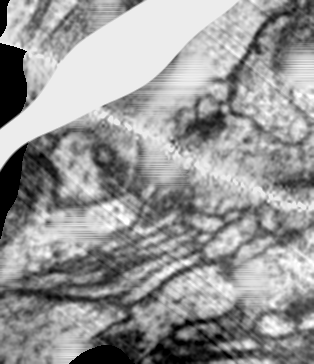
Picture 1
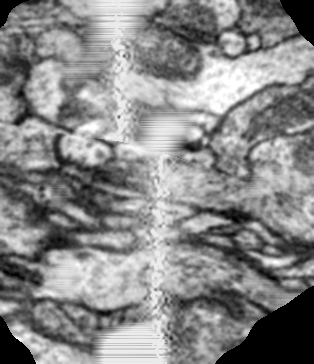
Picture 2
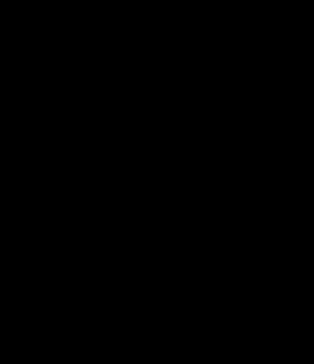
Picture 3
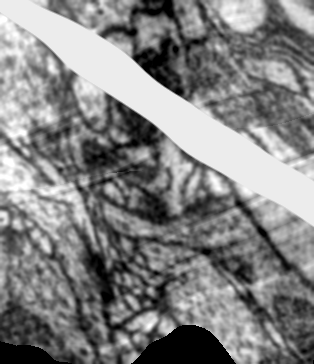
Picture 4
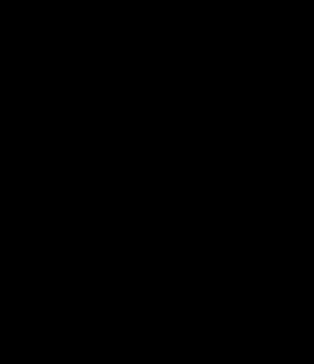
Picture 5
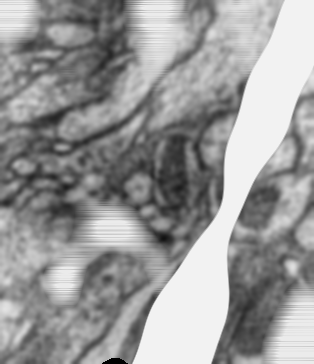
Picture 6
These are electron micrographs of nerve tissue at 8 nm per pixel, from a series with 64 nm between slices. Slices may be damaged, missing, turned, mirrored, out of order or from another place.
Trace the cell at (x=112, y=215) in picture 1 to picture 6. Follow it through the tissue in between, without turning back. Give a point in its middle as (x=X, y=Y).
(x=280, y=157)

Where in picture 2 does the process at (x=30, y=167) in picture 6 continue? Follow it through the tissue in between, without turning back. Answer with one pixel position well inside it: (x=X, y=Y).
(x=247, y=239)

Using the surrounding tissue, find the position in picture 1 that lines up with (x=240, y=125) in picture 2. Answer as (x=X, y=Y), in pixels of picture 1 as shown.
(x=253, y=79)

